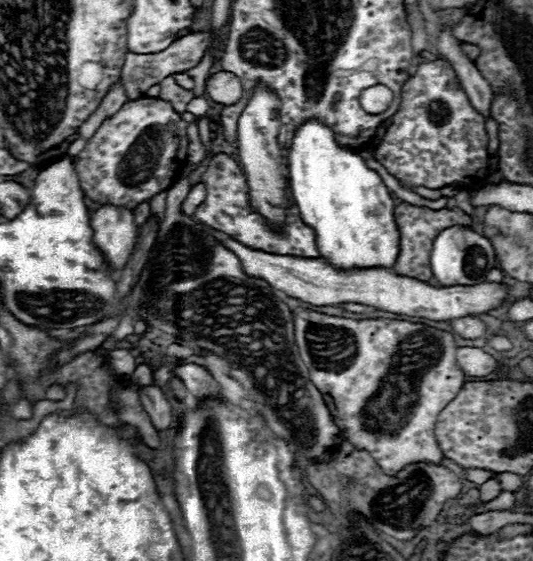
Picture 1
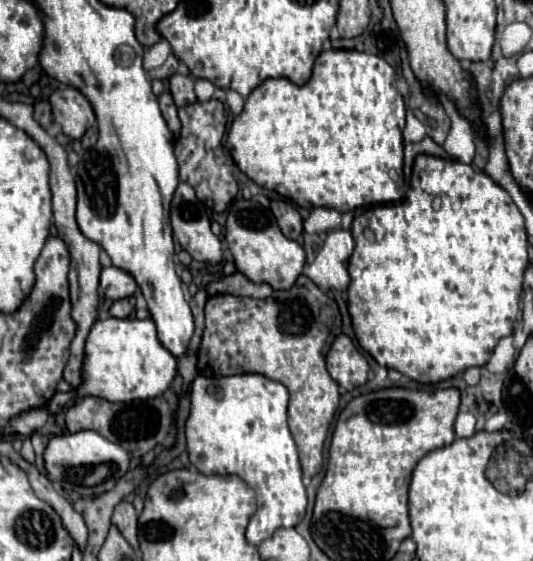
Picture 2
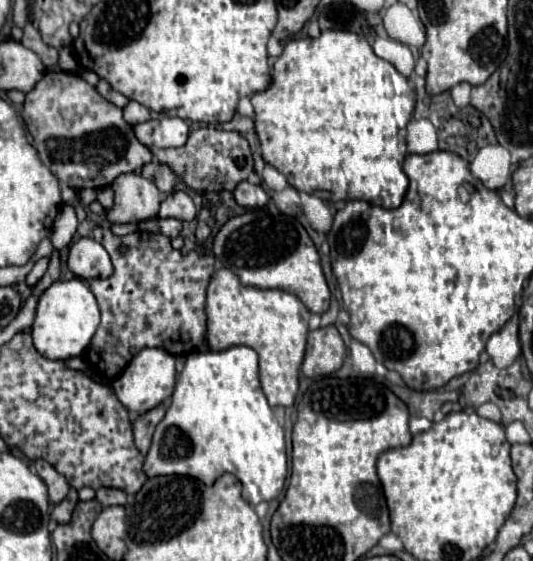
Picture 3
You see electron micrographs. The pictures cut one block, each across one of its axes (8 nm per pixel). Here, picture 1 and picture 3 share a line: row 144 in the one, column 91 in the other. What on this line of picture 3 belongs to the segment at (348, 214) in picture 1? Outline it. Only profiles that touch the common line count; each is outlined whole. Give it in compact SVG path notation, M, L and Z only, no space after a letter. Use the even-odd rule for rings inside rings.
M80 278L58 280L40 296L36 320L32 326L34 346L44 358L50 360L68 360L80 356L88 348L98 324L100 324L100 310L88 284Z

